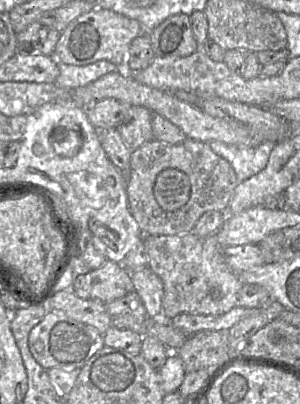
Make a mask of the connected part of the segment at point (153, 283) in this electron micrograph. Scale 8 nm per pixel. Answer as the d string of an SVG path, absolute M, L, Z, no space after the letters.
M148 266L131 272L134 290L141 297L148 317L162 315L163 282Z

